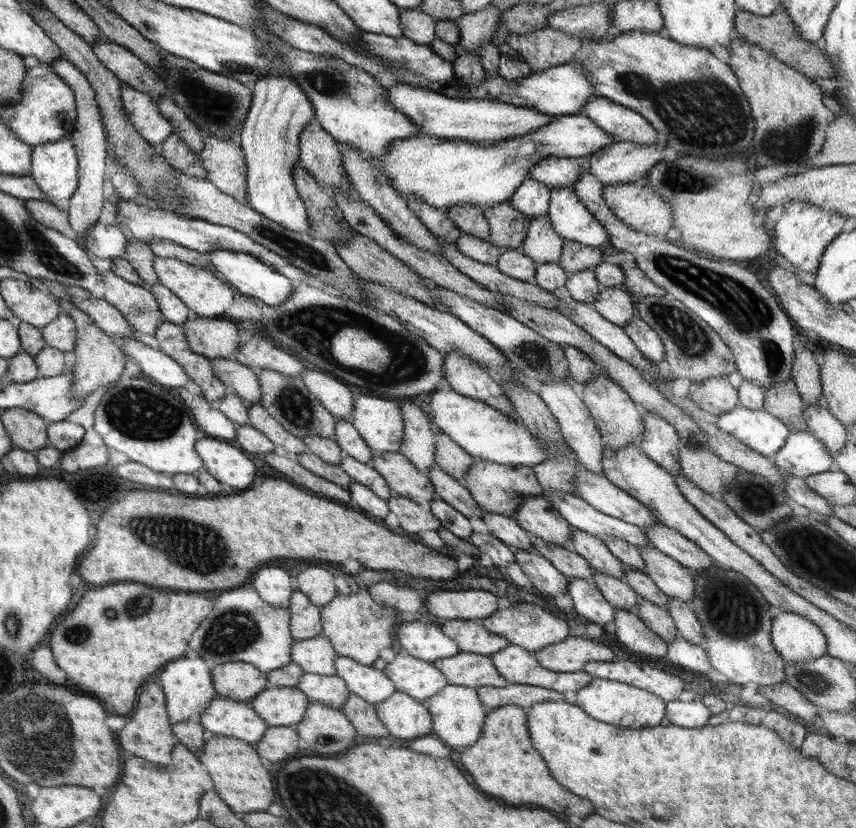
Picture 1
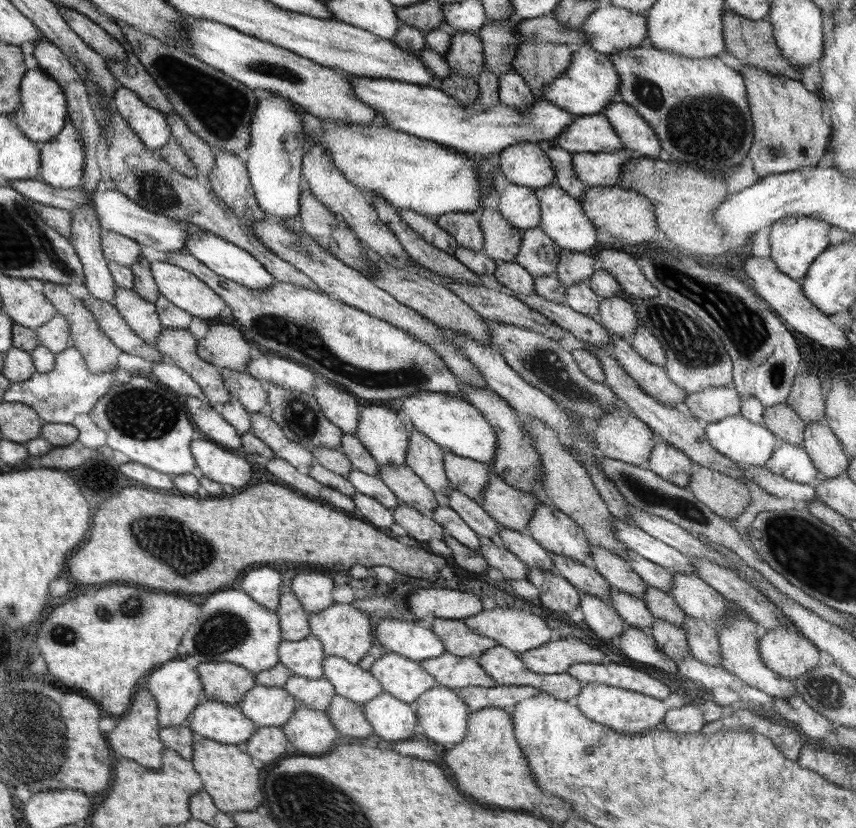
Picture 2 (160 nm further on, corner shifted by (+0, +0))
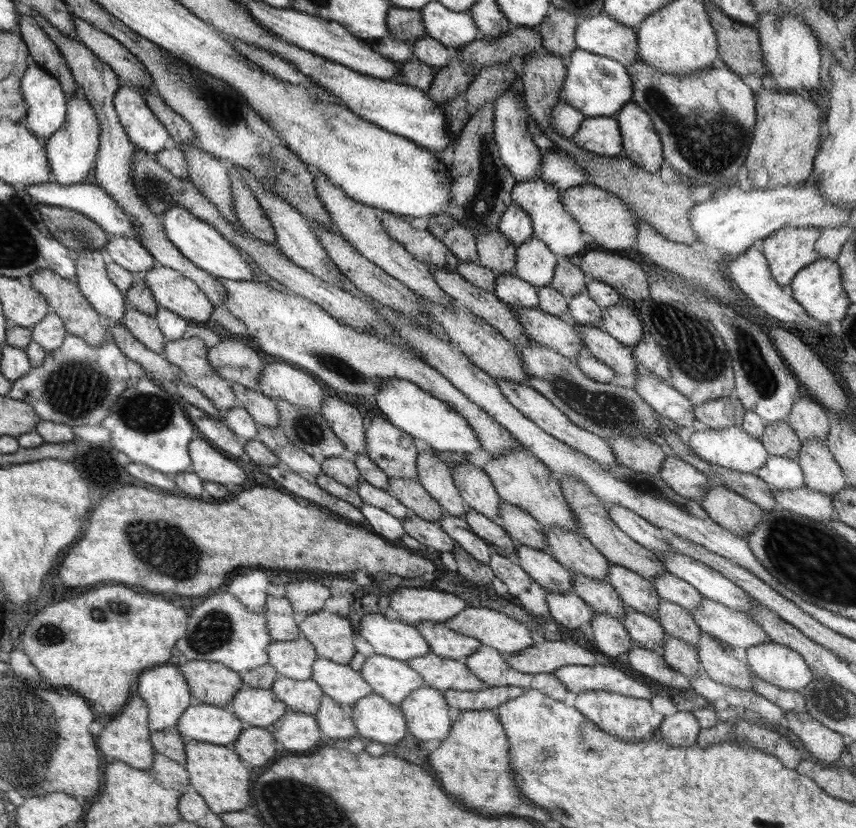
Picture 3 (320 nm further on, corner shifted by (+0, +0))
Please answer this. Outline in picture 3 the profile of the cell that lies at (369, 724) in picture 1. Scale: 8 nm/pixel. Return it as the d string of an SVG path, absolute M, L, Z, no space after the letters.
M328 696L322 698L315 717L328 738L357 740L358 731L352 720L353 705L339 705Z

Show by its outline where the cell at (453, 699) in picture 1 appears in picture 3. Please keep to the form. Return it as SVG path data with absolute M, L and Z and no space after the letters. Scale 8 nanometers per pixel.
M428 686L416 689L400 707L414 738L444 741L450 736L450 705L442 691Z

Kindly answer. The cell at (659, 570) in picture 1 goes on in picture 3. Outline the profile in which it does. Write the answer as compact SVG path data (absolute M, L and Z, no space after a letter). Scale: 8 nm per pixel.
M702 598L692 618L705 632L730 648L750 648L771 640L767 632L746 613L734 611L722 603Z

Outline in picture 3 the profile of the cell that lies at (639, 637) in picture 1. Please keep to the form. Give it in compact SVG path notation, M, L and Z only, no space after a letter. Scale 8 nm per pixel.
M636 644L627 652L626 658L632 670L640 672L644 678L650 678L666 688L686 690L692 687L691 679L677 670L672 670L660 651L648 650Z

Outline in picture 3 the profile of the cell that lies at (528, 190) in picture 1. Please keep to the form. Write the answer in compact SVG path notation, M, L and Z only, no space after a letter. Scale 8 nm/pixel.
M511 203L509 209L502 214L497 225L499 231L516 246L522 245L534 236L534 226L528 213L514 203Z

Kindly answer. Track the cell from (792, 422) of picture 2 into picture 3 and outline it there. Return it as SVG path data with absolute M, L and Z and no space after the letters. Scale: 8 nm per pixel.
M770 422L765 425L761 443L769 456L797 461L802 442L795 430L786 422Z

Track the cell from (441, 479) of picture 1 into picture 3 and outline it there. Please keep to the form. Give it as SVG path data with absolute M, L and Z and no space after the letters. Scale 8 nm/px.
M472 509L467 510L464 520L470 526L471 532L486 541L498 554L509 559L513 554L517 554L513 538L497 522Z

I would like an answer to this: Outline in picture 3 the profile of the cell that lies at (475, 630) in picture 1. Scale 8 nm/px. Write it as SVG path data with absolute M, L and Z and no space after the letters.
M422 622L416 624L423 637L430 643L431 653L444 658L456 659L464 662L482 645L477 638L460 634L452 630L443 622Z

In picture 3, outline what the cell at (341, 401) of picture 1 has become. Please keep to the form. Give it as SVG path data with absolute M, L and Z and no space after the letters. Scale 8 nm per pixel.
M329 396L321 405L319 413L330 423L331 429L350 452L358 455L367 450L367 440L364 440L364 418L353 405L342 402L340 397Z

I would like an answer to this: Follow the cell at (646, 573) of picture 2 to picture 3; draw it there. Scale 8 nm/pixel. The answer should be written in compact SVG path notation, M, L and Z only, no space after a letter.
M665 572L656 578L651 578L660 599L672 602L692 613L696 607L700 607L703 595L697 588L694 588L687 580Z

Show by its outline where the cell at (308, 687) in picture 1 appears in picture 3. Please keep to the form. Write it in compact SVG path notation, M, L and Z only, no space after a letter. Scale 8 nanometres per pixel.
M280 676L271 684L270 689L286 705L287 712L299 711L302 714L315 715L324 697L322 687L314 678L298 681Z

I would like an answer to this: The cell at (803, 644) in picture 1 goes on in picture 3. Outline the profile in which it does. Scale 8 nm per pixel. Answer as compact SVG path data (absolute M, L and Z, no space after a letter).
M772 640L747 648L747 665L756 677L794 692L806 688L815 675L798 651Z

